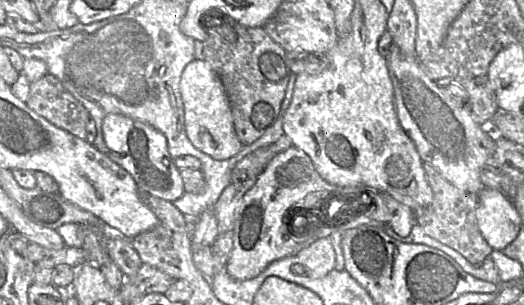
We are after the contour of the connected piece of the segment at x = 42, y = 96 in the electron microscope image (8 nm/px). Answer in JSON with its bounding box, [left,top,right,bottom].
[26,75,90,140]

